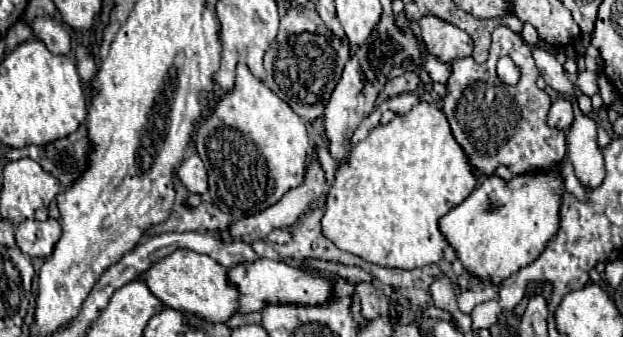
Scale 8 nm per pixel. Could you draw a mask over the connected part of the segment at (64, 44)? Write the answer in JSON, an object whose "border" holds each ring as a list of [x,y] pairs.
{"border":[[[42,16],[42,20],[32,20],[30,28],[46,44],[46,48],[52,54],[68,54],[70,52],[70,34],[56,18]]]}

